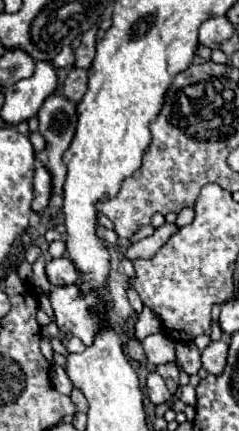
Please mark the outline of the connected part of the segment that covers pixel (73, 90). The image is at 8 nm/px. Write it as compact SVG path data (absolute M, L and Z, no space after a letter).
M73 68L65 80L65 96L73 102L79 102L81 96L85 96L85 88L89 82L89 72L85 68Z

